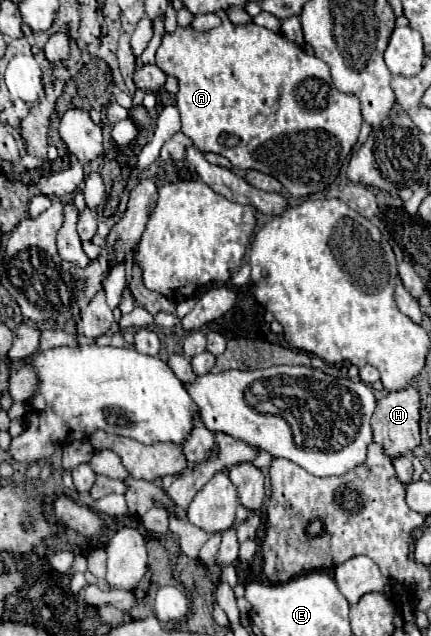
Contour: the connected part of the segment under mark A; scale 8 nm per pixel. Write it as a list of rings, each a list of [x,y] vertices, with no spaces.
[[[229,19],[207,33],[199,33],[191,25],[177,27],[173,33],[163,35],[155,65],[165,71],[165,75],[177,77],[181,131],[193,139],[201,151],[219,153],[241,171],[257,169],[269,173],[279,179],[293,197],[327,189],[357,143],[359,127],[363,123],[359,99],[337,91],[331,83],[327,65],[315,55],[305,53],[281,33],[255,23],[233,25]]]

